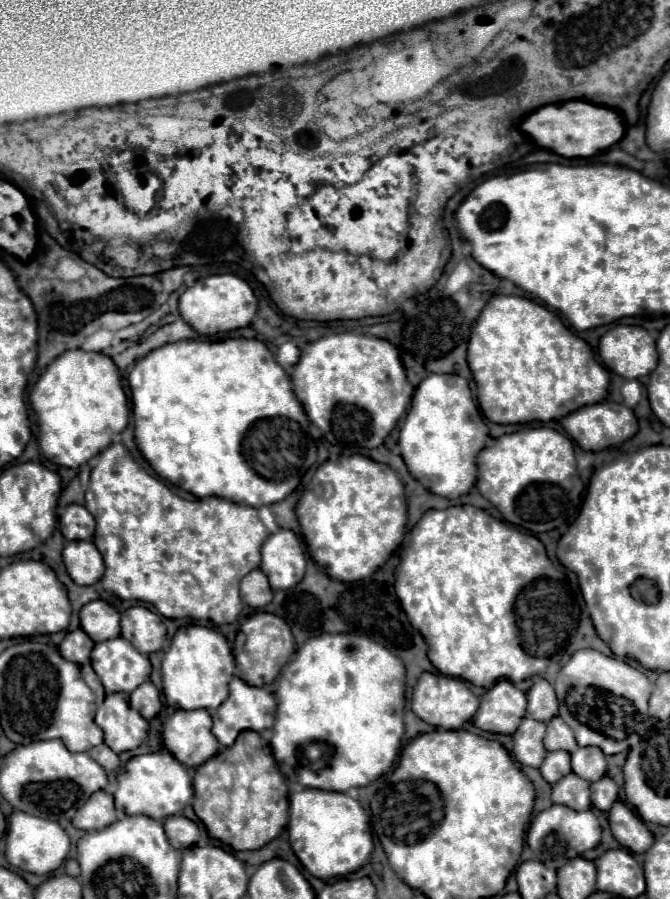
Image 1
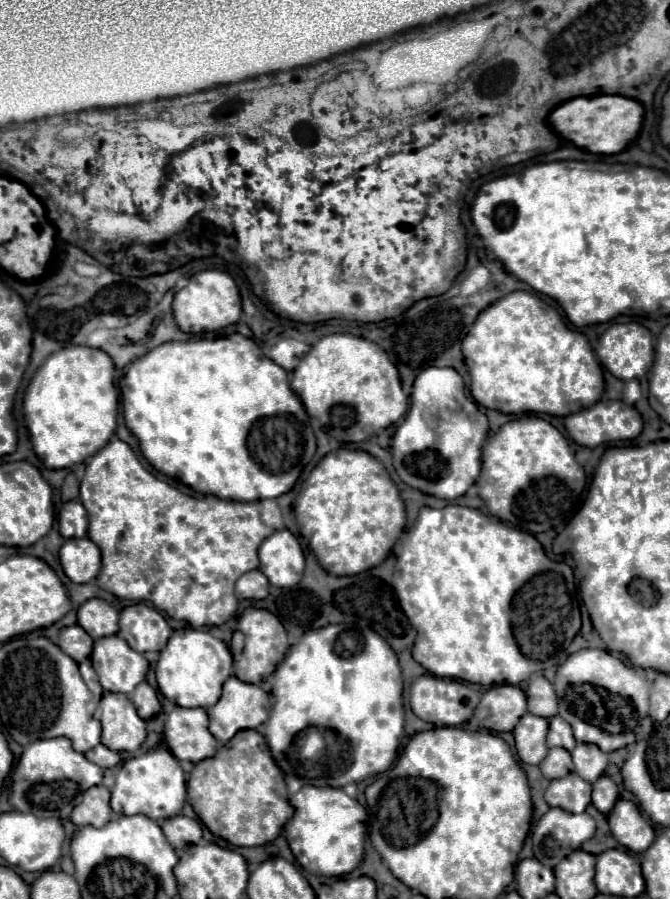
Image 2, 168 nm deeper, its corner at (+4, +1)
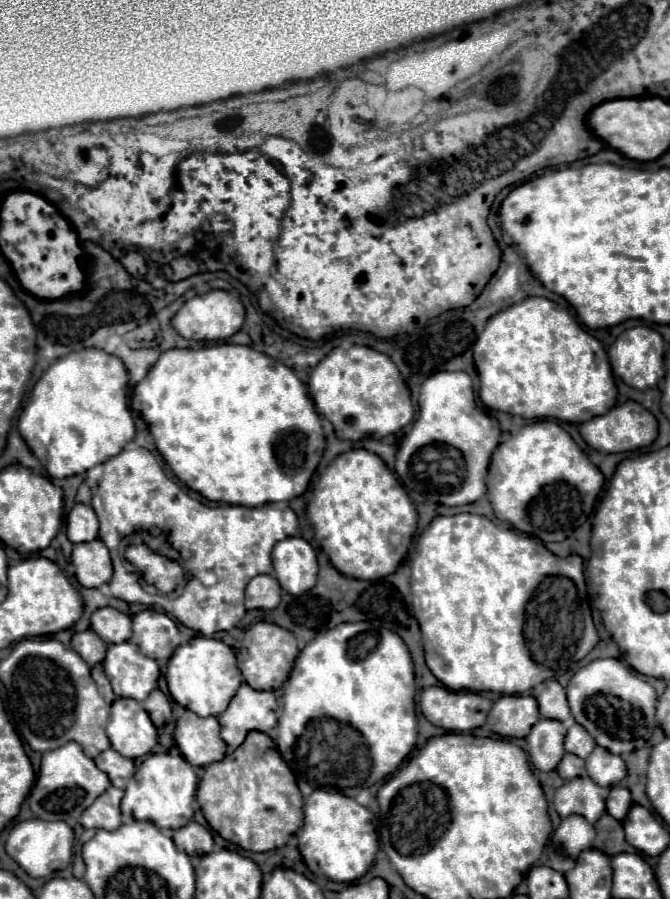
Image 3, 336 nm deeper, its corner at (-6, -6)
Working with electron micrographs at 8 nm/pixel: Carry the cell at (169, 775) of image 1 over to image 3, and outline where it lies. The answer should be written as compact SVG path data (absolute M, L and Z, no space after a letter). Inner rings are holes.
M149 754L139 770L129 778L121 812L135 820L155 822L161 830L183 828L199 808L196 802L197 774L181 754Z

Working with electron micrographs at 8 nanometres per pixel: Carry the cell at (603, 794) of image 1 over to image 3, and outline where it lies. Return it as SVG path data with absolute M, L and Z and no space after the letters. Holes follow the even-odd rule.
M613 786L611 794L607 798L607 812L617 818L623 820L627 816L627 810L631 808L631 792L625 786Z

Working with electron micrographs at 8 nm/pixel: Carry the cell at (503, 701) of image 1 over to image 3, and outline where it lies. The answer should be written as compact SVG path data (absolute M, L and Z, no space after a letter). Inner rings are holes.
M503 695L493 704L487 716L487 728L499 736L525 738L539 720L539 708L530 695Z

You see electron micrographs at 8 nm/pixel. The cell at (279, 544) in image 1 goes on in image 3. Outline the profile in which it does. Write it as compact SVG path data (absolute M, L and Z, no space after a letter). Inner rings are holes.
M291 536L275 544L273 566L281 588L293 596L311 590L317 582L317 554L301 536Z

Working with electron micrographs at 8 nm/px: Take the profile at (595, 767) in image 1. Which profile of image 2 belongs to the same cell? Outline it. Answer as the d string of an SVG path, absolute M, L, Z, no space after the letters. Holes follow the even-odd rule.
M579 743L571 751L571 757L573 757L575 773L589 783L597 781L609 763L607 753L603 753L597 745L591 745L591 743Z

